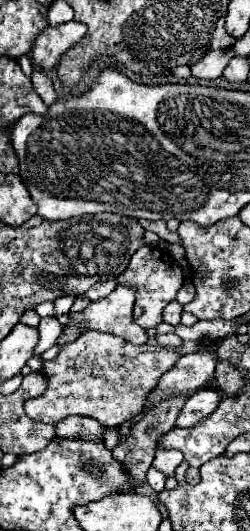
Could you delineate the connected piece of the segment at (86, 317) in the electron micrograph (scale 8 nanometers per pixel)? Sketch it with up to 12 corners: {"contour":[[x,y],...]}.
{"contour":[[118,285],[108,297],[68,313],[58,345],[84,331],[102,331],[144,345],[134,323],[134,289]]}

